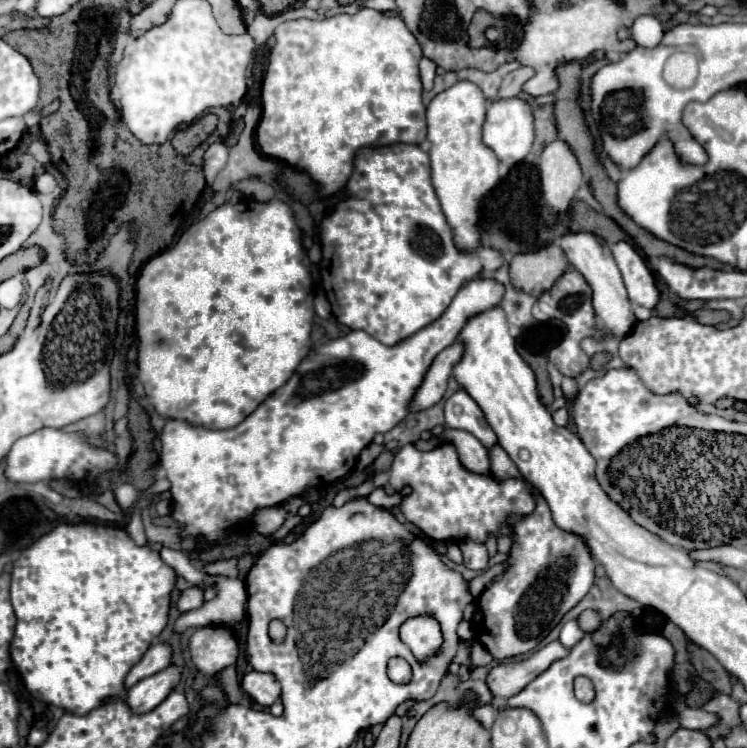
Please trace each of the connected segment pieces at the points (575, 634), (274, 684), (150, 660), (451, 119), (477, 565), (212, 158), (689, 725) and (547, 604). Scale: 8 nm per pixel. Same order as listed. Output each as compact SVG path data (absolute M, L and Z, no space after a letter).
M572 619L572 621L568 621L568 623L564 623L564 627L562 627L562 631L560 631L560 637L558 637L558 641L566 647L566 649L572 649L580 639L582 639L582 635L584 635L584 631L578 627L578 623Z
M250 671L244 681L242 689L258 703L264 707L270 707L278 697L280 697L280 683L272 673L260 673L260 671Z
M156 643L152 645L146 655L140 659L138 665L132 667L132 671L126 677L126 689L130 689L134 683L138 683L144 677L150 677L158 671L162 671L164 667L170 665L172 659L172 647L168 643Z
M458 81L452 87L444 89L442 93L438 93L430 105L426 107L426 119L428 119L428 141L432 143L430 147L430 159L432 159L432 185L436 189L436 195L440 199L442 211L454 231L454 243L462 249L462 251L470 251L474 247L480 245L480 235L478 235L478 205L480 199L496 187L496 183L500 181L498 169L500 169L500 161L494 155L494 151L490 147L484 145L482 141L482 125L484 125L484 117L486 117L486 109L488 109L488 99L484 97L482 89L478 85L474 85L472 81Z
M462 539L460 549L464 553L464 565L468 569L474 569L474 571L488 569L488 559L490 557L488 557L488 551L486 551L484 543L478 543L474 539Z
M214 143L204 153L204 177L208 179L208 185L212 185L214 177L222 171L228 159L228 147L224 143Z
M686 707L686 711L680 713L680 725L686 729L698 729L698 731L706 731L714 725L720 723L720 717L702 709L690 709Z
M536 493L536 509L530 515L508 517L514 543L508 567L478 599L478 609L470 621L478 641L502 661L532 651L560 619L590 591L596 561L584 537L560 529L548 509L546 499Z

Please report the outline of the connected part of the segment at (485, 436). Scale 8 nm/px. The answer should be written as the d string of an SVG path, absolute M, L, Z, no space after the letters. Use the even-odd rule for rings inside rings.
M458 389L450 399L446 399L444 415L446 415L446 427L472 433L488 451L498 443L496 433L488 425L482 409L464 389Z

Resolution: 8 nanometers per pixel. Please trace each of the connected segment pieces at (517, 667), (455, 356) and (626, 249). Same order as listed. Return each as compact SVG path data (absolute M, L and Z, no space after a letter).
M552 641L536 653L532 653L528 659L500 663L492 667L486 677L486 685L492 691L494 699L510 699L516 693L520 693L530 681L534 681L542 671L546 671L546 667L554 663L554 659L562 659L562 655L566 655L566 649L558 641Z
M458 341L454 345L450 345L448 349L444 349L432 363L430 371L424 377L424 383L420 385L410 411L420 411L420 409L428 409L432 405L436 405L446 391L448 385L448 377L452 373L452 367L462 359L464 353L464 345Z
M626 241L614 243L612 253L616 259L616 265L622 273L624 285L628 289L628 297L634 305L642 305L648 309L654 309L660 301L660 291L654 283L652 271L646 267L646 261L640 257L640 253Z

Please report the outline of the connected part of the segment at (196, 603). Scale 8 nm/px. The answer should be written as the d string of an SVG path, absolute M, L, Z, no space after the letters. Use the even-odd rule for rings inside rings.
M194 585L194 587L188 587L182 591L180 601L178 601L178 609L180 611L192 611L192 609L202 607L202 603L204 603L204 589Z

